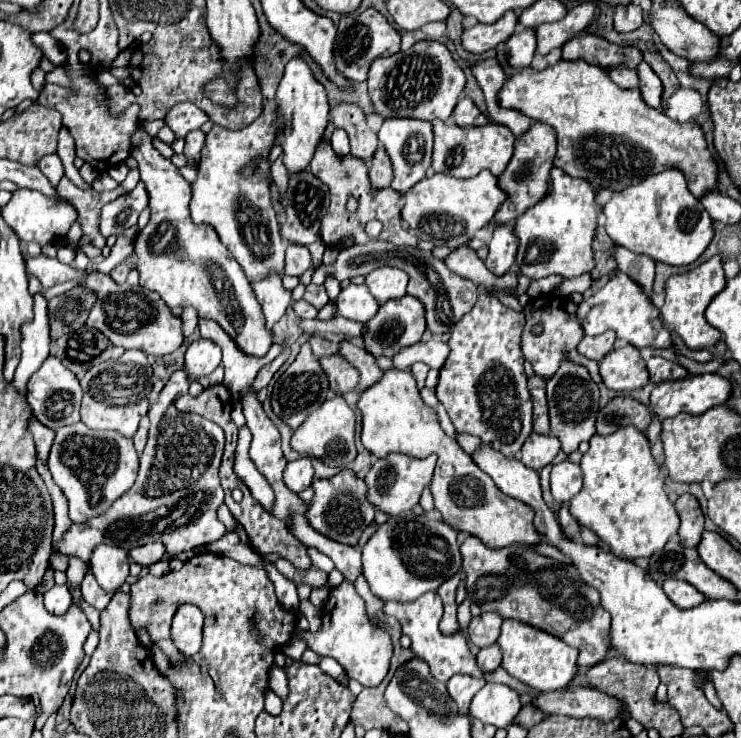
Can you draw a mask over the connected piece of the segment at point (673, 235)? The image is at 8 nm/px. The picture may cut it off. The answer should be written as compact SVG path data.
M661 171L659 175L651 175L643 179L643 183L631 185L623 191L617 191L613 199L603 209L607 223L607 235L621 247L627 247L629 251L641 253L651 257L653 261L669 263L669 265L689 265L693 263L711 243L713 239L713 221L709 219L707 211L701 207L701 201L687 191L687 183L683 179L681 171Z

